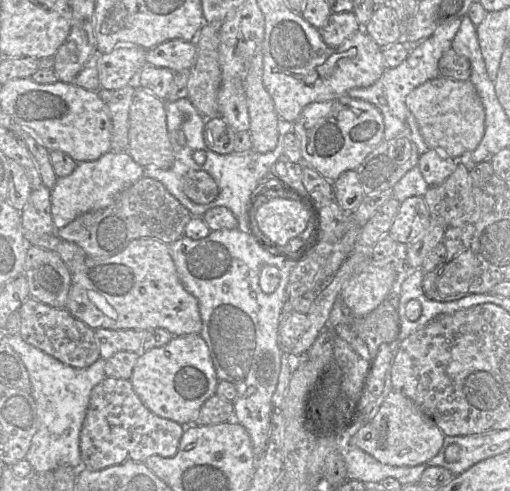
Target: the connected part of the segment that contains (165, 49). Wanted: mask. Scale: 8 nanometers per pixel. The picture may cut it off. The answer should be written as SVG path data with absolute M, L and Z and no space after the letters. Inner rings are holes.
M179 39L165 41L146 51L146 63L174 72L190 71L197 55L194 43Z

